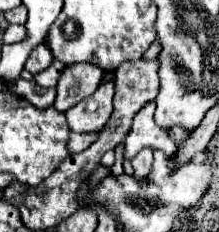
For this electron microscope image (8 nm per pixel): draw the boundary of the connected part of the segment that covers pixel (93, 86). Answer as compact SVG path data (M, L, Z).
M78 63L66 67L56 87L58 93L54 101L56 111L64 113L76 103L80 103L82 99L86 99L88 95L92 95L102 81L102 73L104 71L100 67L90 63Z

